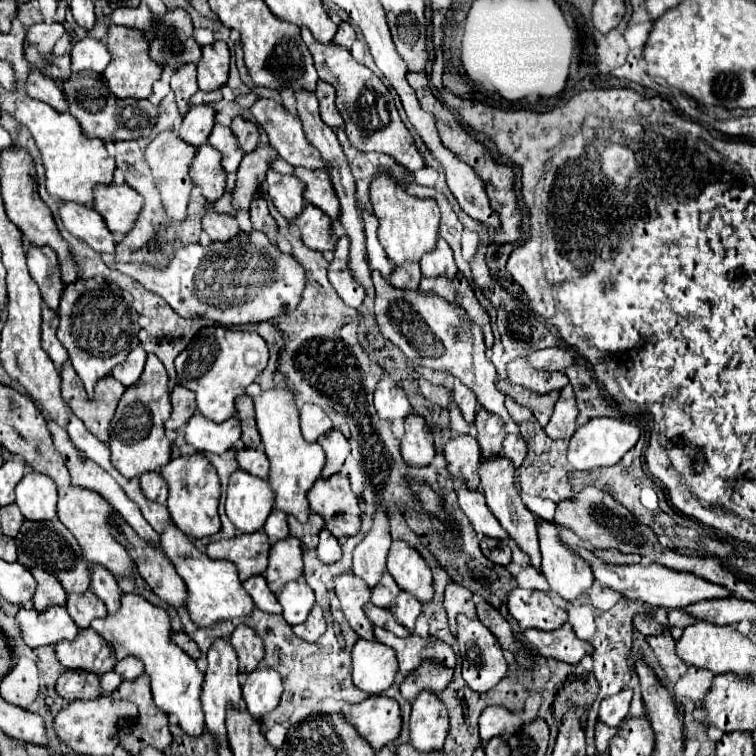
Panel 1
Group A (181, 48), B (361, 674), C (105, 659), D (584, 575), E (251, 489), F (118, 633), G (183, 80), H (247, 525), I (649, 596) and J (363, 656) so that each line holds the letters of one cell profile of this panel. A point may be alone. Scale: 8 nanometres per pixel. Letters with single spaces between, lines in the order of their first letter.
A
B J
C
D
E H
F
G
I

